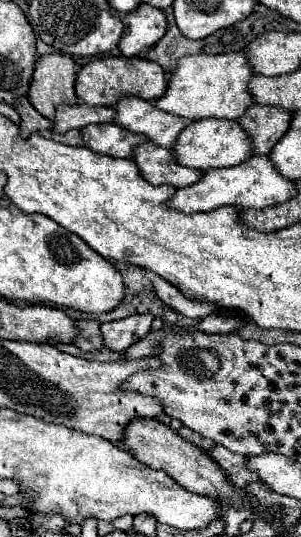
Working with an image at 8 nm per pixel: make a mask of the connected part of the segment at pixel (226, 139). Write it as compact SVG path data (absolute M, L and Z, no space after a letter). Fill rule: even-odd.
M197 120L191 126L187 126L179 138L177 148L173 148L175 158L183 166L191 168L229 168L245 162L249 156L253 156L253 144L249 134L241 128L237 120Z

